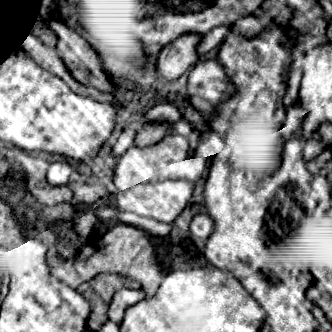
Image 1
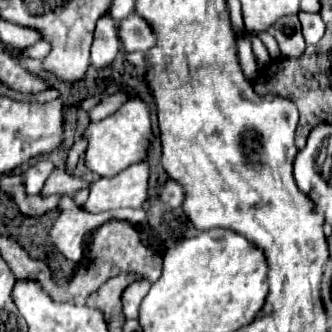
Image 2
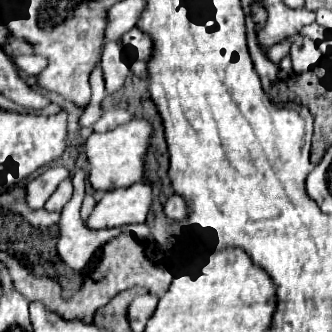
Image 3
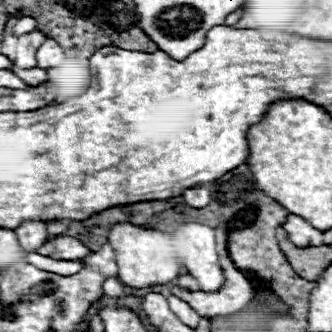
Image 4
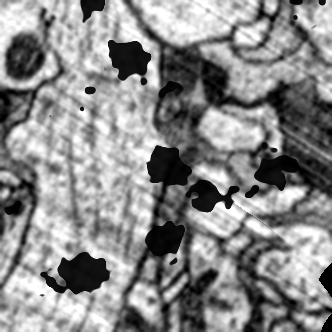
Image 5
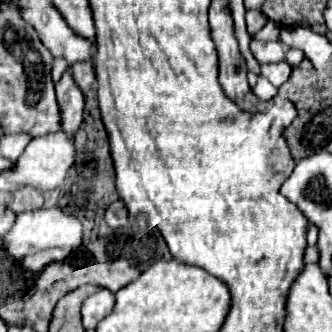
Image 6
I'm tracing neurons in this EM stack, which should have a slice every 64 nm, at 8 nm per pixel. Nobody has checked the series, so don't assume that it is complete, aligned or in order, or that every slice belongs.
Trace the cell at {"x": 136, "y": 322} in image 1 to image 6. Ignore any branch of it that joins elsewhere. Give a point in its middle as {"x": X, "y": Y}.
{"x": 168, "y": 316}

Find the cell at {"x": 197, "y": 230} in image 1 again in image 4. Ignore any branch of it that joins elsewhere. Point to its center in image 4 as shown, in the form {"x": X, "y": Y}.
{"x": 200, "y": 197}

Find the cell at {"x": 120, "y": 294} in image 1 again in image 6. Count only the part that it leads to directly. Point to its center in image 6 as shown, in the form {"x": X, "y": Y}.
{"x": 95, "y": 309}

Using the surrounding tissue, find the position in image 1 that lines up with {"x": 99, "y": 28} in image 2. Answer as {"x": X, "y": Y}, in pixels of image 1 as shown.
{"x": 168, "y": 54}

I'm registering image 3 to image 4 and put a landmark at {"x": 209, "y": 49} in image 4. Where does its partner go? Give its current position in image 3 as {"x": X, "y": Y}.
{"x": 315, "y": 215}

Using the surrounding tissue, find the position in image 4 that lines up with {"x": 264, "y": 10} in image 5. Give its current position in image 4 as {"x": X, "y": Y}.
{"x": 330, "y": 237}

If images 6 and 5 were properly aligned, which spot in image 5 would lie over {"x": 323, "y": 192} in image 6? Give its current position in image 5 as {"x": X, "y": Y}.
{"x": 22, "y": 52}

